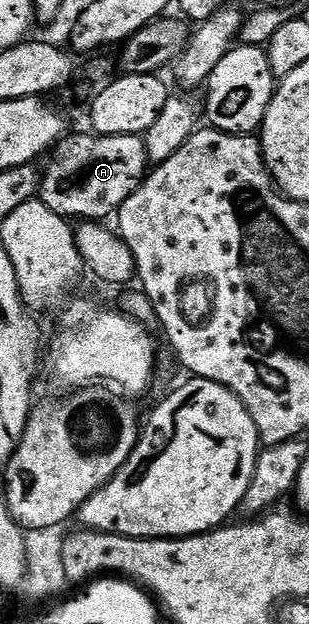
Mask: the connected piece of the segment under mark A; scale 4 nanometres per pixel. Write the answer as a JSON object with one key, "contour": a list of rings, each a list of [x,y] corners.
{"contour":[[[72,134],[66,135],[64,139],[60,141],[52,149],[51,157],[53,161],[50,162],[46,168],[43,168],[43,175],[41,178],[41,191],[39,193],[39,199],[50,207],[51,210],[57,215],[61,215],[69,222],[105,222],[109,219],[116,217],[117,211],[123,206],[123,202],[127,202],[127,198],[131,198],[131,194],[135,194],[135,190],[139,190],[139,186],[143,183],[146,176],[151,171],[151,163],[148,158],[147,146],[145,145],[144,135],[132,136],[131,134],[119,134],[118,136],[98,136],[96,134],[88,134],[89,136],[72,136]]]}

